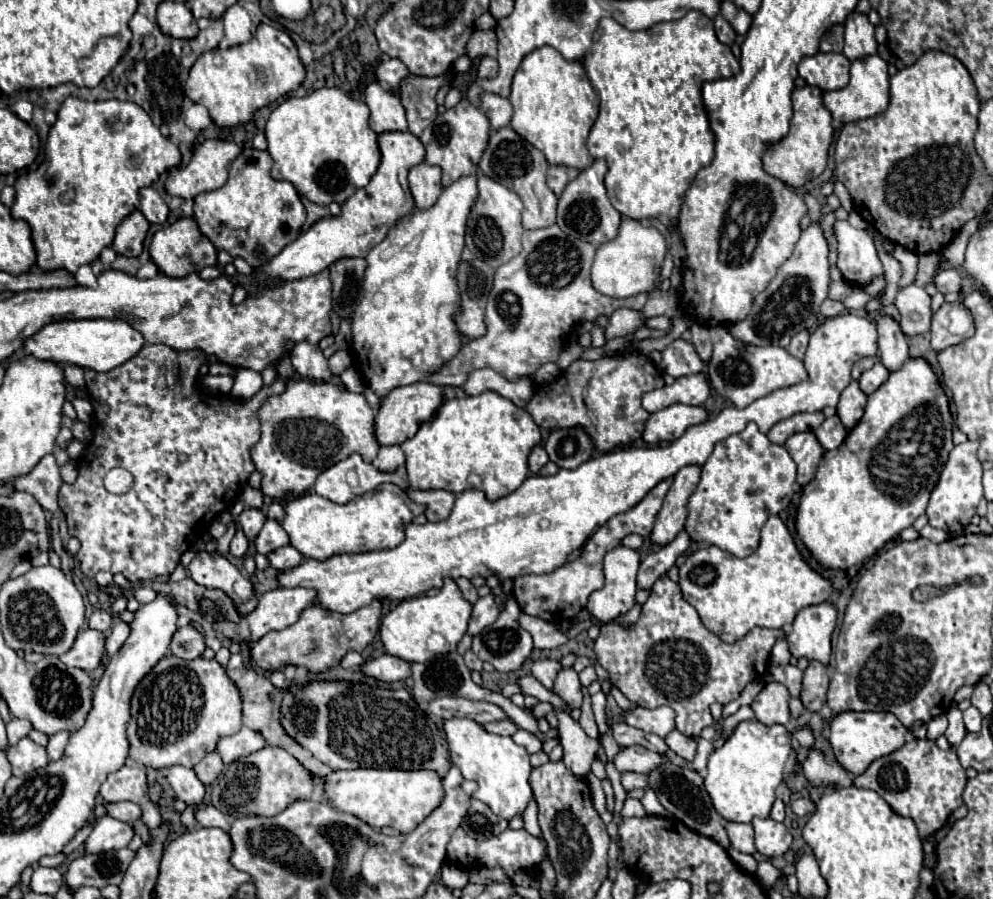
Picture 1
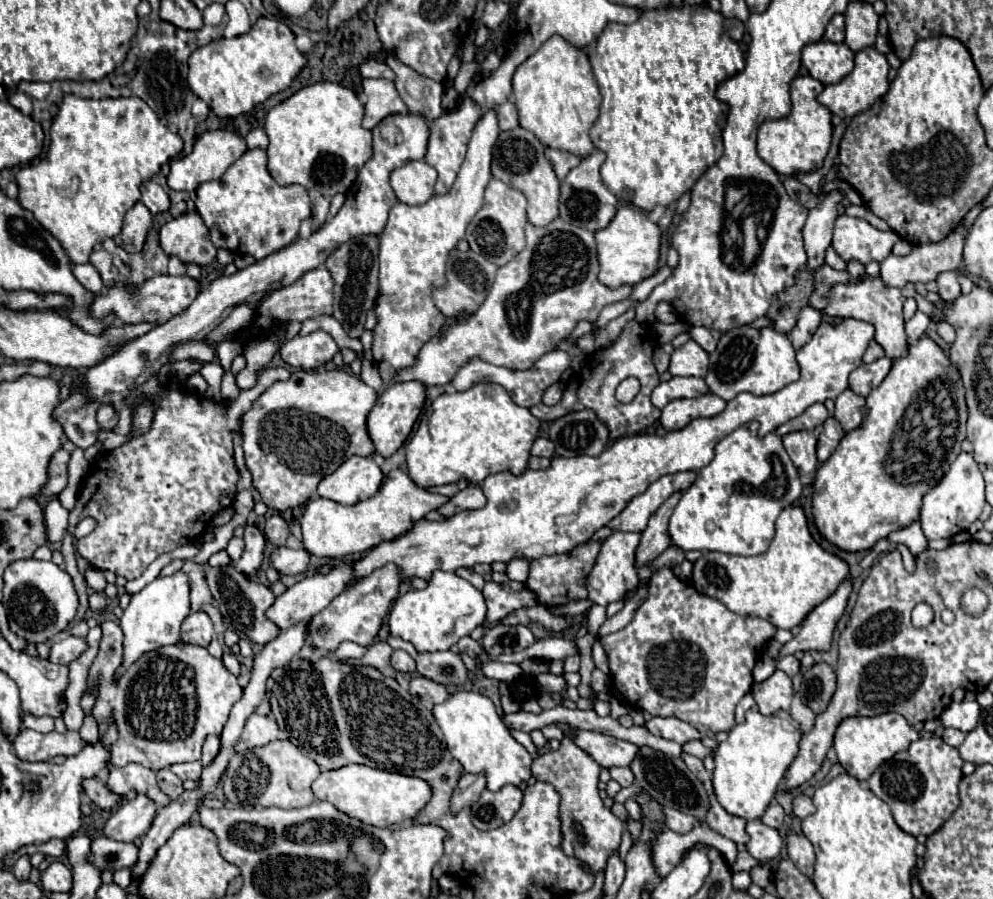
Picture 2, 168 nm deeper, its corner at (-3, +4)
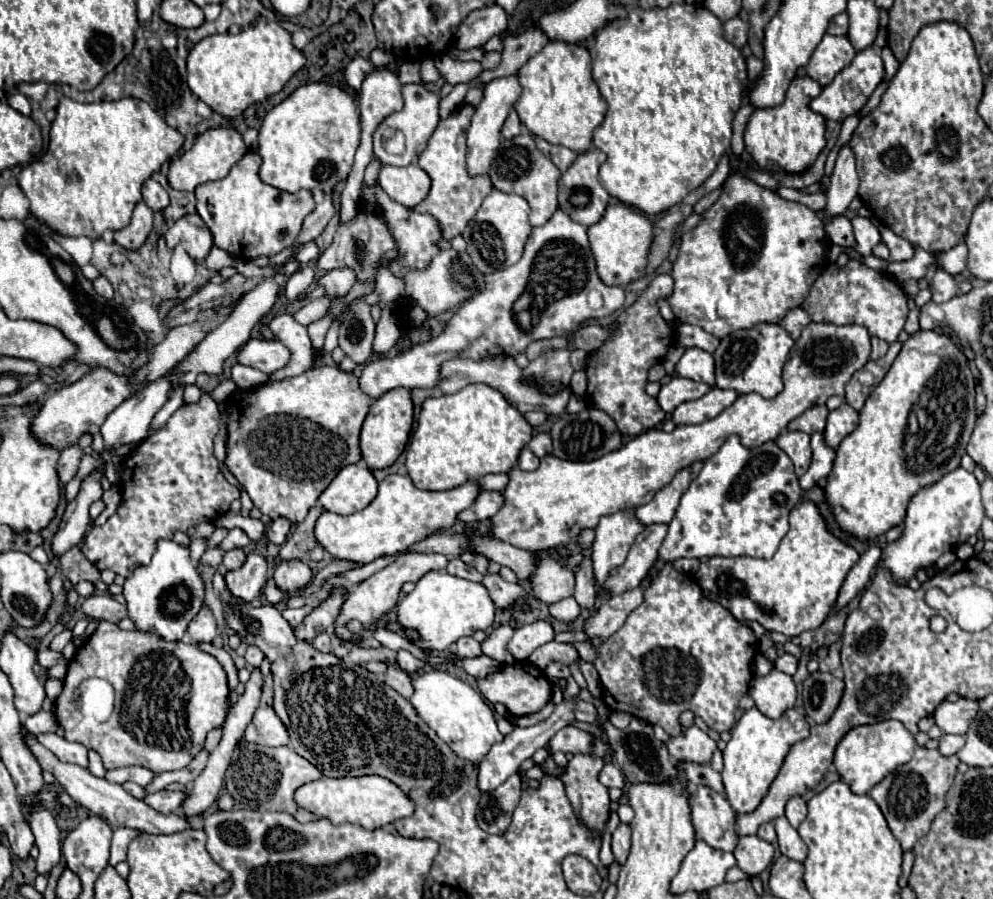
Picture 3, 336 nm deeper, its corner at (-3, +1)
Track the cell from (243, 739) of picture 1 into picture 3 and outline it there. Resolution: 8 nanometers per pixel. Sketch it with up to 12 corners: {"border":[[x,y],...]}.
{"border":[[260,704],[244,738],[288,746],[288,730],[274,708]]}

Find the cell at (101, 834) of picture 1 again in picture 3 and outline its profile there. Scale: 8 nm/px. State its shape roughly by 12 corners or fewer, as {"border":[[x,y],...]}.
{"border":[[160,790],[144,802],[158,812],[180,812],[186,792]]}

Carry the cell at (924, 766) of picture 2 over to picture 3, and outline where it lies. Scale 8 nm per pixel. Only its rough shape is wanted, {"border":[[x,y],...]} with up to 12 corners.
{"border":[[916,748],[870,790],[908,852],[944,808],[958,756]]}

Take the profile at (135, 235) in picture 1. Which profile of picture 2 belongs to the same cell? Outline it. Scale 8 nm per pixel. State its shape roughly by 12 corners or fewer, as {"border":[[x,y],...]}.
{"border":[[138,201],[124,217],[114,243],[140,253],[152,225],[150,211]]}

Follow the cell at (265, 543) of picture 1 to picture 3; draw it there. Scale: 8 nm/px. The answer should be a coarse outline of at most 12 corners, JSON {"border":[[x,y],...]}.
{"border":[[276,518],[266,536],[272,544],[284,544],[292,522]]}

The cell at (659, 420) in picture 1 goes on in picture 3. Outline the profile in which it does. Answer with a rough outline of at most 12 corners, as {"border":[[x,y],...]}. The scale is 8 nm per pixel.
{"border":[[712,386],[672,412],[676,426],[716,418],[740,394]]}

